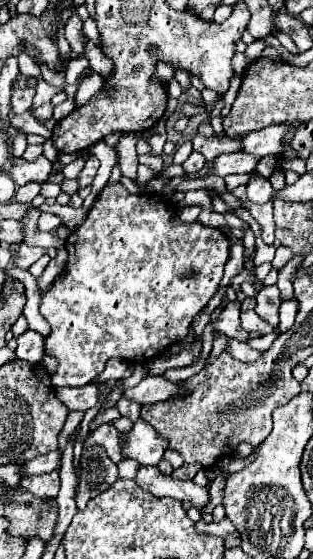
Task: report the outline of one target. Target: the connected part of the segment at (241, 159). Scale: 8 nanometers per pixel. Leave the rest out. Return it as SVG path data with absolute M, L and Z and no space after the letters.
M233 152L233 154L221 154L217 160L211 162L209 174L213 176L229 176L229 174L249 174L255 170L259 158L245 154L245 152Z

